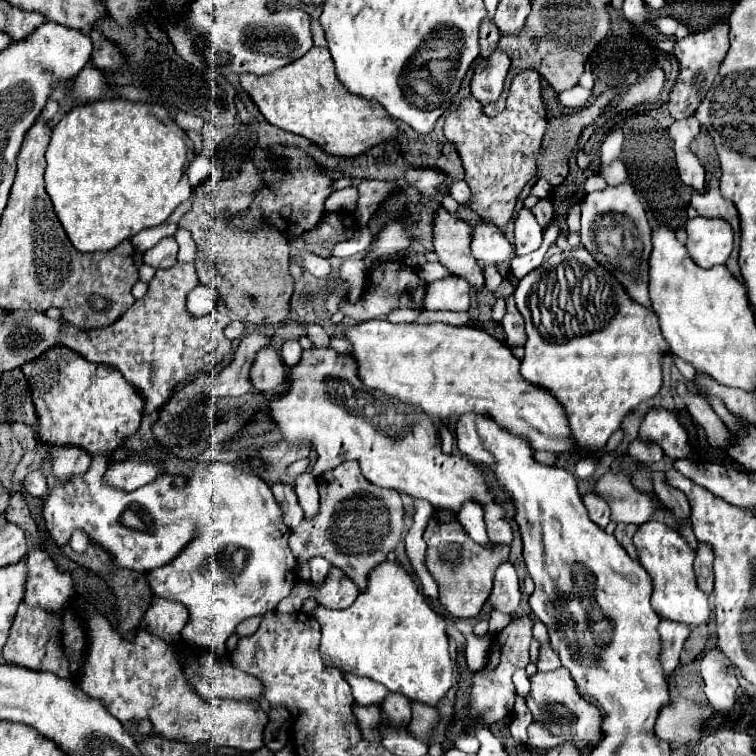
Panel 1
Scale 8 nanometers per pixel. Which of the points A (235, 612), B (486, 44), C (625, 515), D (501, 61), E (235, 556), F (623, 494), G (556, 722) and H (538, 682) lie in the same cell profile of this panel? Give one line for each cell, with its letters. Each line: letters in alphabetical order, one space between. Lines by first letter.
A E
B
C F
D
G H

